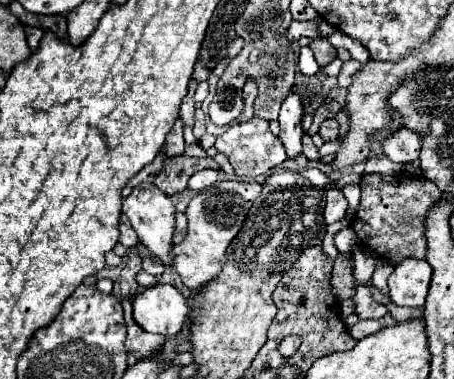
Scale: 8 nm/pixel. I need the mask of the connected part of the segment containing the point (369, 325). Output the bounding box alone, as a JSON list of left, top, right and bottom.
[350,320,386,340]

